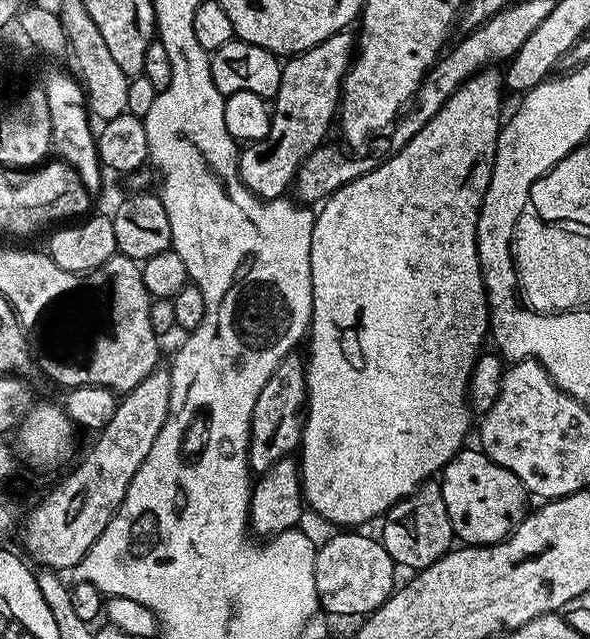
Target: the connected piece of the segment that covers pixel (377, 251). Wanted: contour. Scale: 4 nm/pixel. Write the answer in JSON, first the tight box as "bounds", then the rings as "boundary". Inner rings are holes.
{"bounds":[297,70,505,526],"boundary":[[[484,70],[476,72],[470,80],[467,80],[460,86],[458,90],[449,98],[449,102],[445,102],[445,106],[441,106],[441,110],[437,110],[435,117],[425,125],[417,134],[413,134],[413,138],[409,138],[409,142],[403,148],[396,148],[390,154],[384,164],[376,163],[364,176],[357,177],[356,180],[350,180],[345,186],[341,186],[338,190],[322,201],[321,207],[318,209],[315,217],[315,225],[313,226],[313,246],[311,247],[311,281],[313,282],[313,306],[311,307],[311,326],[309,329],[309,339],[306,341],[307,352],[305,356],[305,367],[307,370],[307,411],[303,422],[303,438],[301,447],[297,452],[297,459],[300,463],[299,473],[303,479],[303,498],[308,509],[311,508],[319,516],[324,516],[331,524],[339,524],[335,526],[367,526],[370,520],[378,521],[380,517],[388,512],[395,503],[402,498],[414,492],[421,484],[428,483],[434,474],[442,473],[443,467],[452,460],[453,457],[464,447],[463,444],[467,440],[467,431],[471,428],[471,416],[473,417],[473,409],[469,403],[469,385],[471,382],[471,374],[475,370],[475,362],[479,359],[484,351],[483,339],[486,341],[489,336],[489,309],[487,307],[487,288],[483,285],[483,271],[479,265],[479,251],[477,250],[477,222],[479,221],[479,211],[483,205],[483,199],[487,193],[487,187],[491,181],[493,174],[493,166],[495,165],[495,151],[497,150],[497,142],[499,141],[499,129],[501,127],[501,116],[499,120],[499,107],[503,104],[503,92],[505,93],[505,80],[502,75],[499,76],[495,70]]]}

